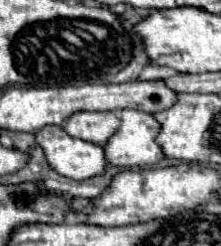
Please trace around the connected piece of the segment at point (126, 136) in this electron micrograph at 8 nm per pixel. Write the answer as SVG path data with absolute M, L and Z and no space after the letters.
M122 109L118 131L102 145L106 161L116 167L144 167L158 163L164 157L154 141L158 129L160 125L150 113Z

